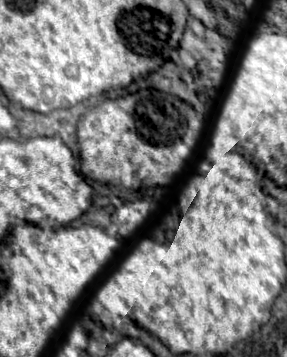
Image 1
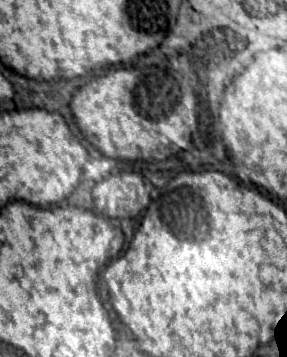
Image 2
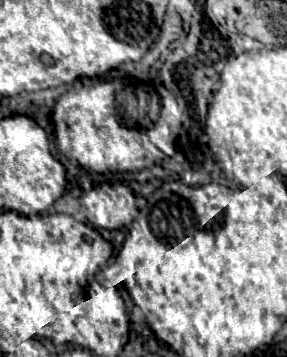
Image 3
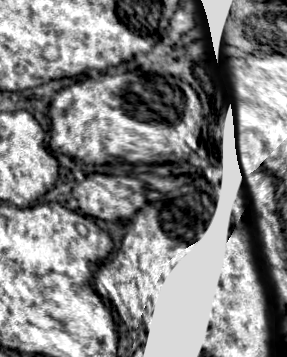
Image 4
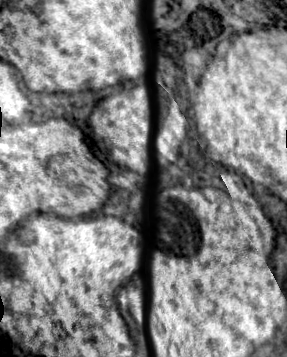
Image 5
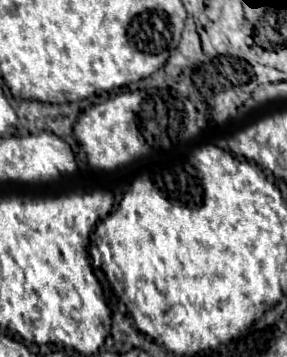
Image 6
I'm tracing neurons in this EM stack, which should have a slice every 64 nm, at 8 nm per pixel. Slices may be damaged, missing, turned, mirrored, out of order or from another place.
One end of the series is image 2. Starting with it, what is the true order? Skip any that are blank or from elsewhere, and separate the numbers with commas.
2, 6, 5, 3, 4, 1

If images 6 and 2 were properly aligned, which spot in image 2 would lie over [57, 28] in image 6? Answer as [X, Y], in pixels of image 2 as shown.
[52, 8]

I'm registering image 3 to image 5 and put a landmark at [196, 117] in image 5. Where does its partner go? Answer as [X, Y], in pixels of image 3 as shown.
[208, 140]

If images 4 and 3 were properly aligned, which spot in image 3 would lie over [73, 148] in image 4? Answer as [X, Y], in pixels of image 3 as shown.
[77, 156]

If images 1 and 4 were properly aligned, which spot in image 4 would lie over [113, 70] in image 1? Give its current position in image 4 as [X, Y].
[103, 49]

